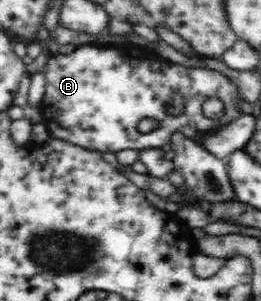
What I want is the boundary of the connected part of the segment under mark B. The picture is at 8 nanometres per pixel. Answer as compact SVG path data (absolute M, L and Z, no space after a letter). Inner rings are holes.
M130 43L113 46L80 45L69 54L50 54L42 69L45 75L45 94L40 103L42 122L51 137L62 139L88 150L98 152L118 152L124 149L162 147L171 140L173 133L188 124L194 124L198 130L211 133L242 115L237 103L243 100L236 85L226 76L208 68L186 68L158 55L146 55L141 47ZM172 93L180 93L184 99L182 114L172 115L166 109L172 107ZM208 97L218 97L224 103L224 114L218 119L210 119L202 112L202 103ZM142 119L156 119L159 127L147 133L138 130Z

